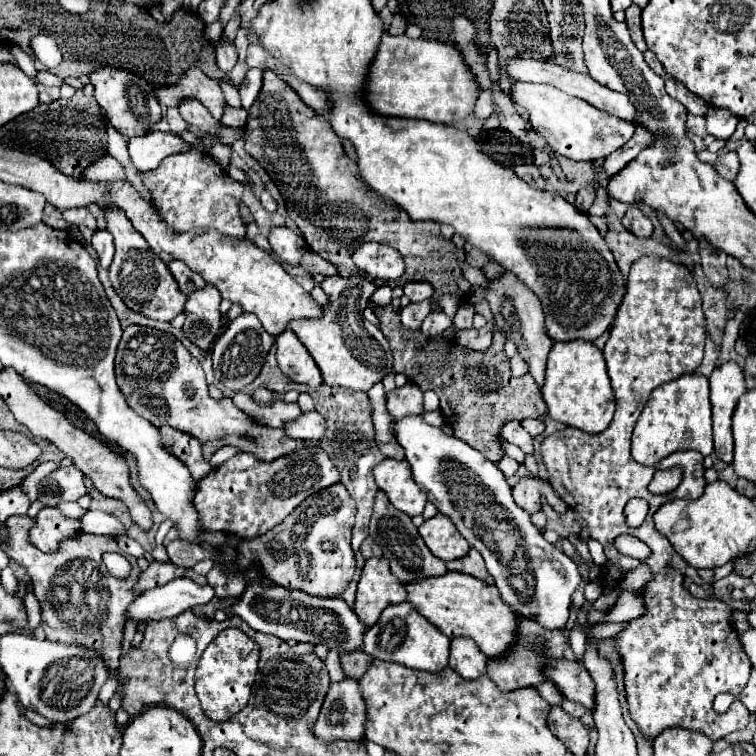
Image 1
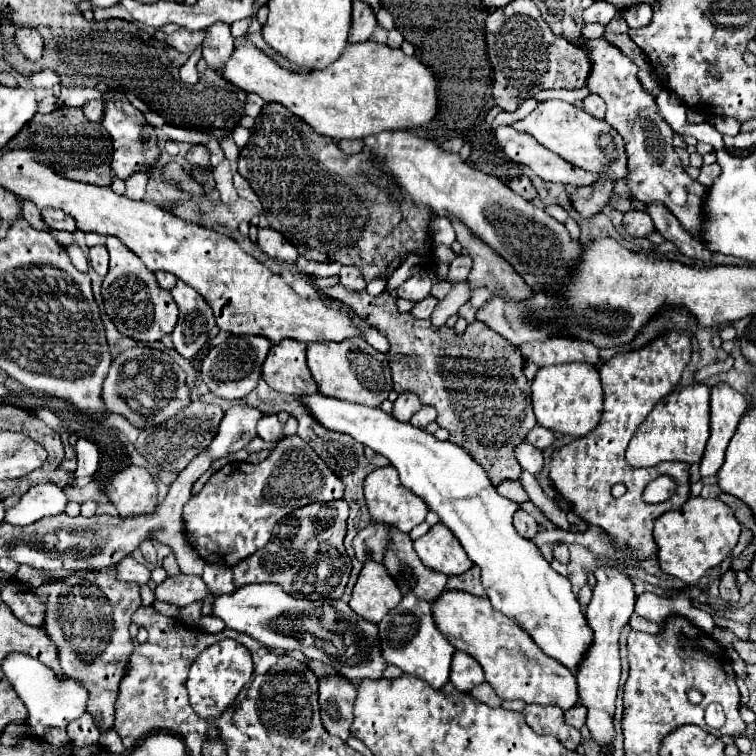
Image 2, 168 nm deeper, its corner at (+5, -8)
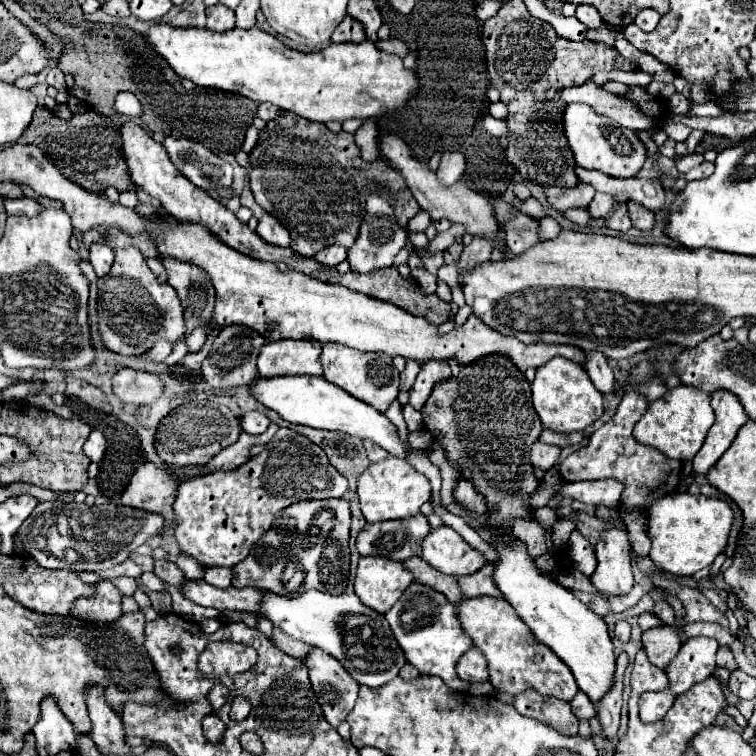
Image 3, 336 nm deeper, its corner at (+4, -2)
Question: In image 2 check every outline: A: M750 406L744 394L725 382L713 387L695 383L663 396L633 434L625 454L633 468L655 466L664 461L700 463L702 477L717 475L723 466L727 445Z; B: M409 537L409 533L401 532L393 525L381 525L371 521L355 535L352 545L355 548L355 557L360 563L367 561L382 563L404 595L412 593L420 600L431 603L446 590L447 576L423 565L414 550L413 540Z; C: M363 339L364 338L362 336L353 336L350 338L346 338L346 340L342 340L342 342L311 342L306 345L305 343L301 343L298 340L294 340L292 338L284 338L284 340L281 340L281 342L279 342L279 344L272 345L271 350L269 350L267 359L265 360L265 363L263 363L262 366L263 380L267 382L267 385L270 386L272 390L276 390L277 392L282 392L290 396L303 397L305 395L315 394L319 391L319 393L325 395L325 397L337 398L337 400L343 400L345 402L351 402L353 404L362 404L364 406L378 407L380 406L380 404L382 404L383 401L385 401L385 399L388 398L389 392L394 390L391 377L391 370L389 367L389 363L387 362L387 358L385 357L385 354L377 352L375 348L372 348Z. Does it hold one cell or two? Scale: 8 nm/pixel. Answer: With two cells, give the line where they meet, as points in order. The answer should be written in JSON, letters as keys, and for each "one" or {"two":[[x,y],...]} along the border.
{"A":{"two":[[710,387],[709,434],[700,462]]},"B":{"two":[[386,525],[387,543],[383,552],[382,562]]},"C":{"two":[[306,345],[305,361],[318,390]]}}

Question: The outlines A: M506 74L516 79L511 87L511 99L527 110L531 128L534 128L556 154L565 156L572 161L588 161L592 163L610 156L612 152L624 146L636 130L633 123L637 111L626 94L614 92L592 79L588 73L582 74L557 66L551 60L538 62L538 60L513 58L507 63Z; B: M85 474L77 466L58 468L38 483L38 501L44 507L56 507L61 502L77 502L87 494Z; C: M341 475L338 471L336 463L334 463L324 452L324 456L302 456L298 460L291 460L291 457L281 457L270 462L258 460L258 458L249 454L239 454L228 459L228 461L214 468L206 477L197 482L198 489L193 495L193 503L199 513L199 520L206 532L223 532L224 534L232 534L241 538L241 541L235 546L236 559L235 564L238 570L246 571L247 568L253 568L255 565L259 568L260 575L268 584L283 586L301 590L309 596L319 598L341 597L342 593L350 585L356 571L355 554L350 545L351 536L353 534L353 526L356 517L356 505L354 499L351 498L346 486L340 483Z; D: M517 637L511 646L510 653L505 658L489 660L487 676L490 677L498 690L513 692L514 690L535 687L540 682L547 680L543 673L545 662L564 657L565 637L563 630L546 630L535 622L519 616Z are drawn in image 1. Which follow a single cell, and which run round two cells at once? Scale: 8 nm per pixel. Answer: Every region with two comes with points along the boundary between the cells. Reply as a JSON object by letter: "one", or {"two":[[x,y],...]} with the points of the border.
{"A":{"two":[[516,80],[553,85],[561,91],[577,96],[611,115],[632,122]]},"B":"one","C":{"two":[[339,483],[329,485],[306,497],[277,526],[256,537],[241,540]]},"D":"one"}

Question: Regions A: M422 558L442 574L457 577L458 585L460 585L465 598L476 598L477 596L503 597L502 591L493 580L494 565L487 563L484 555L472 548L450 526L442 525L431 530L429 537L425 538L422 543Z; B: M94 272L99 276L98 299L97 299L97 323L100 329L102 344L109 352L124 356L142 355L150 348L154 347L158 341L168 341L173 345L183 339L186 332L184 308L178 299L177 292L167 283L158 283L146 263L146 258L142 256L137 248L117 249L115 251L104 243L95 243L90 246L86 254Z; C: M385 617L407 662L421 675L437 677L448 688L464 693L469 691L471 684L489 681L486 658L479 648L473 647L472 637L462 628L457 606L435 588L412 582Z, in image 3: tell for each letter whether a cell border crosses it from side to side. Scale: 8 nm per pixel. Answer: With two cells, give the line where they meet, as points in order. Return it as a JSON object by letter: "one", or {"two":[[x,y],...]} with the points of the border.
{"A":{"two":[[486,562],[476,571],[457,577]]},"B":{"two":[[115,251],[114,259],[109,269],[104,275],[99,277]]},"C":{"two":[[472,647],[457,660],[454,667],[457,677],[469,685]]}}

